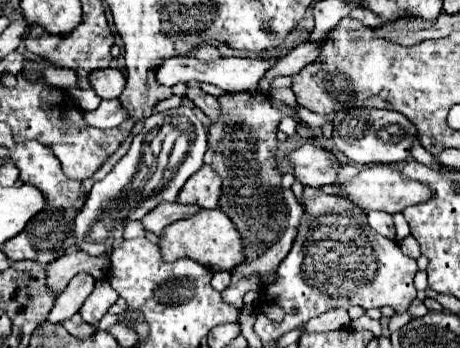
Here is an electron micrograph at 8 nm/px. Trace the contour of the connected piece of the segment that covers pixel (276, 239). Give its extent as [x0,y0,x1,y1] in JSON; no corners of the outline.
[209,91,315,309]

